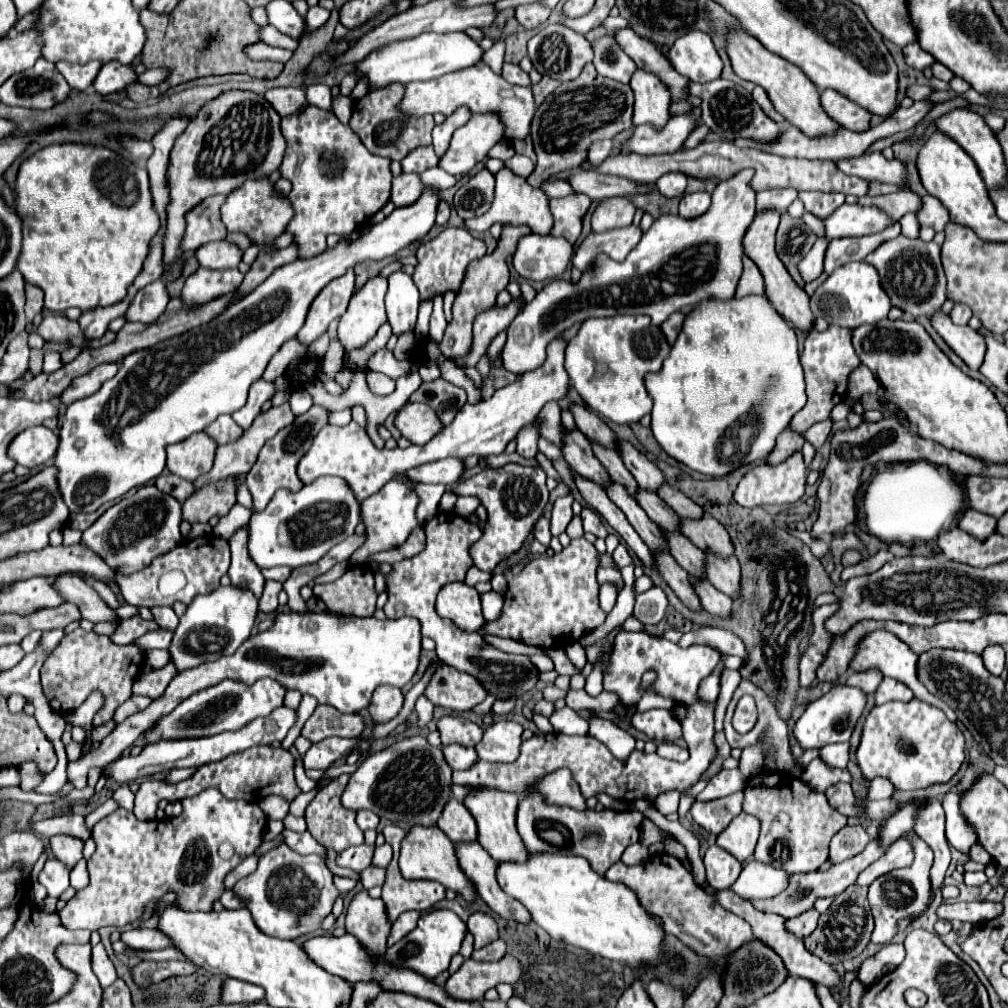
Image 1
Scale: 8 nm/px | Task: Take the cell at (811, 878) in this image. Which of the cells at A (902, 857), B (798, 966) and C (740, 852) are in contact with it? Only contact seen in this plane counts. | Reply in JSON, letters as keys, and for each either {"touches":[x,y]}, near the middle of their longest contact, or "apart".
{"A":{"touches":[869,865]},"B":{"touches":[766,912]},"C":"apart"}

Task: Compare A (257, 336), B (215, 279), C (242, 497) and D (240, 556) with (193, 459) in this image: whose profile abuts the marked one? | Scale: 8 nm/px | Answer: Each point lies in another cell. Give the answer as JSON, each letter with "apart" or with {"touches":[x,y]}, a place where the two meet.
{"A":{"touches":[176,443]},"B":"apart","C":"apart","D":"apart"}

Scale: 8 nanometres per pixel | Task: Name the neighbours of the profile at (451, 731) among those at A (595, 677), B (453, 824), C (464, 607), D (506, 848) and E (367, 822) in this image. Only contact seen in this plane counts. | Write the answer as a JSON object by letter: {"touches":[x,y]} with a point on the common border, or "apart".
{"A":"apart","B":"apart","C":"apart","D":"apart","E":"apart"}

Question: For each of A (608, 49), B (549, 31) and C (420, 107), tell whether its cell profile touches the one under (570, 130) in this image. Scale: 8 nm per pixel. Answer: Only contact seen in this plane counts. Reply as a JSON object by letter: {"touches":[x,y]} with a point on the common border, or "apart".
{"A":{"touches":[607,77]},"B":{"touches":[578,75]},"C":{"touches":[532,118]}}

